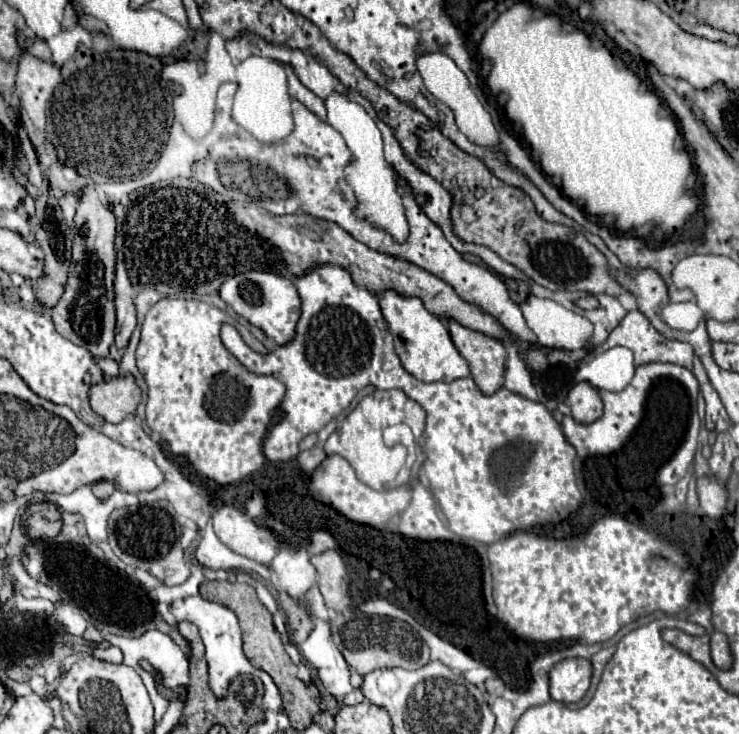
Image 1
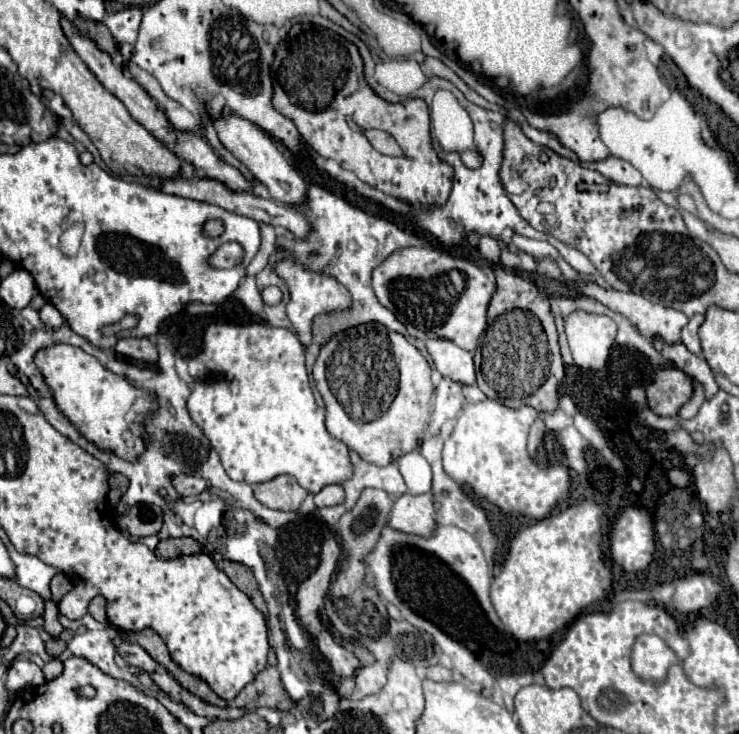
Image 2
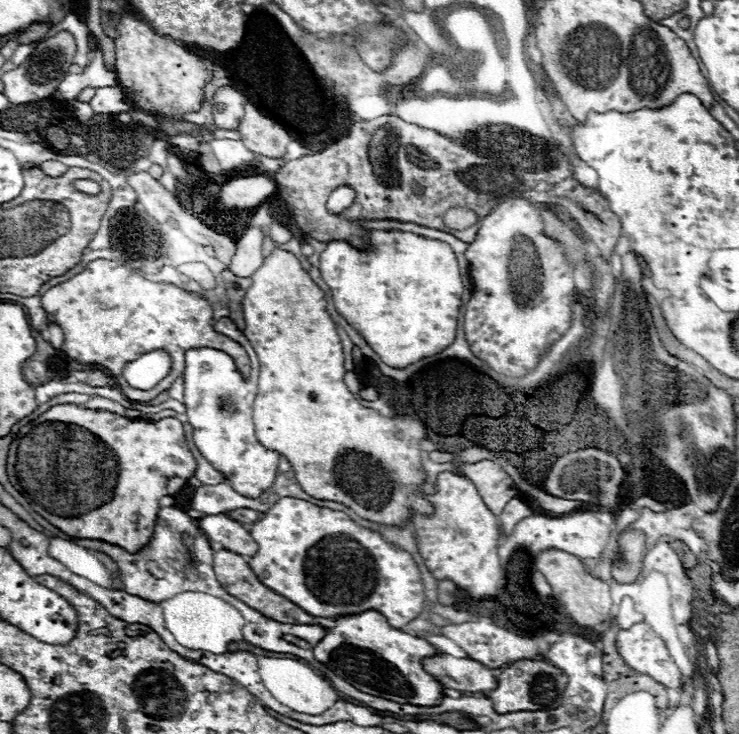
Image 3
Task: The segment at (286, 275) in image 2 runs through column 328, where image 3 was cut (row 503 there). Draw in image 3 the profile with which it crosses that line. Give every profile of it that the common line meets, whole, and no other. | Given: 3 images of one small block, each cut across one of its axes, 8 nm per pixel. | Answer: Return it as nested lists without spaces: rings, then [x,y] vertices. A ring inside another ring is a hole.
[[[280,498],[262,520],[250,526],[250,534],[258,544],[258,554],[248,558],[254,574],[276,594],[288,598],[304,612],[322,618],[338,618],[346,614],[360,614],[366,610],[380,612],[392,628],[402,628],[412,622],[424,608],[424,586],[420,572],[410,554],[392,548],[380,534],[358,526],[344,512],[320,508],[298,498]]]

